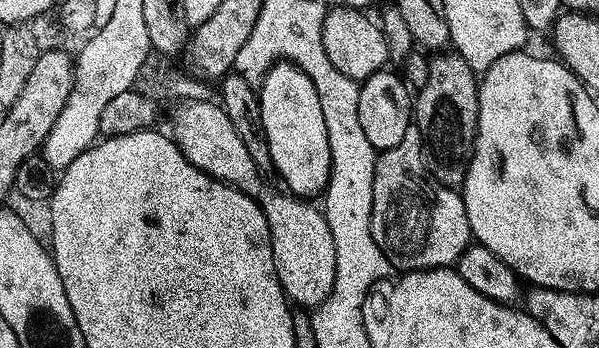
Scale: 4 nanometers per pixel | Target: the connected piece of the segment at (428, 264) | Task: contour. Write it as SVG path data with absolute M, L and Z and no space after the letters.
M418 128L407 129L405 139L401 139L397 147L384 149L375 158L371 234L377 247L381 247L385 259L395 271L446 269L454 266L463 250L472 244L469 215L465 215L463 194L454 188L439 184L429 172L429 165L425 160L423 136L419 134Z

